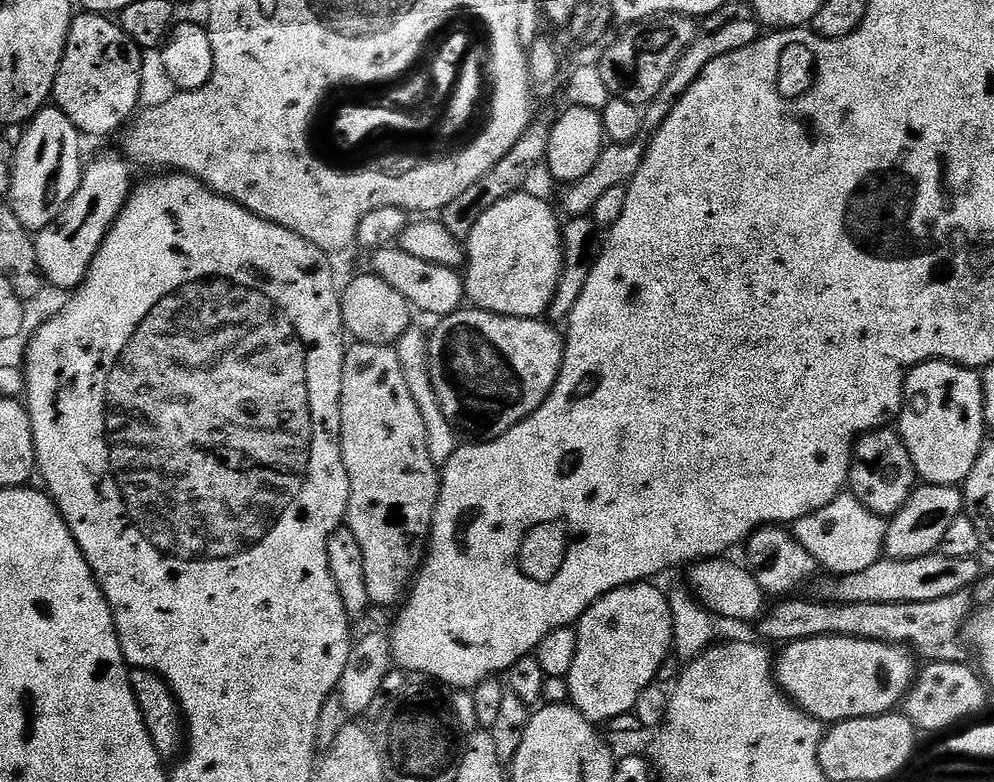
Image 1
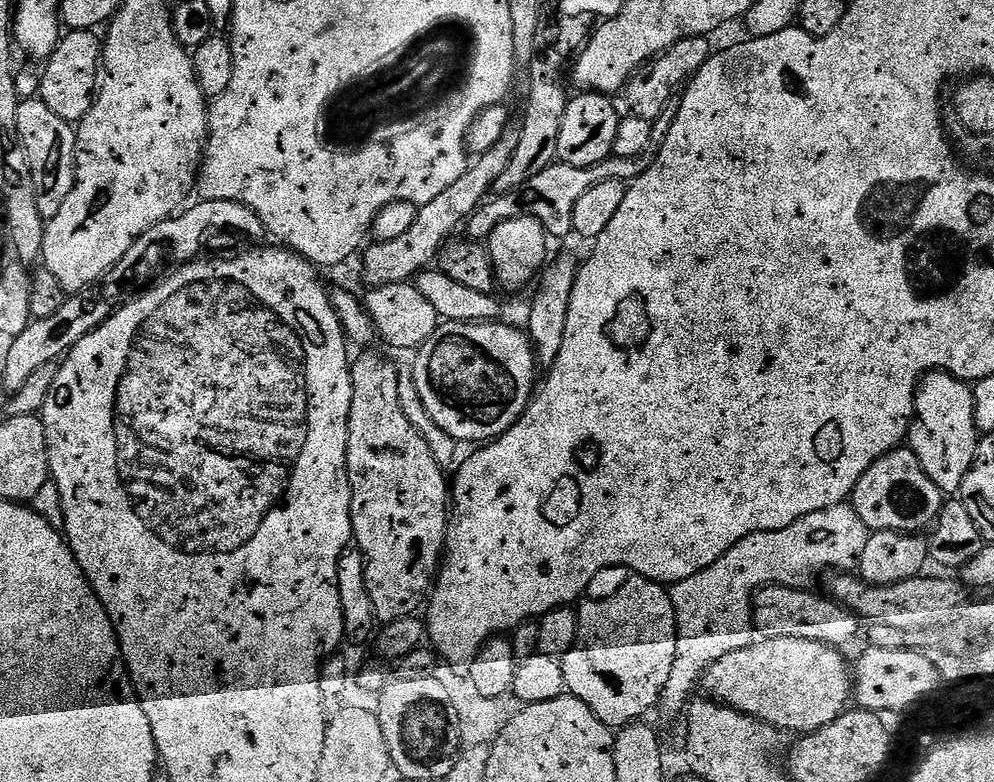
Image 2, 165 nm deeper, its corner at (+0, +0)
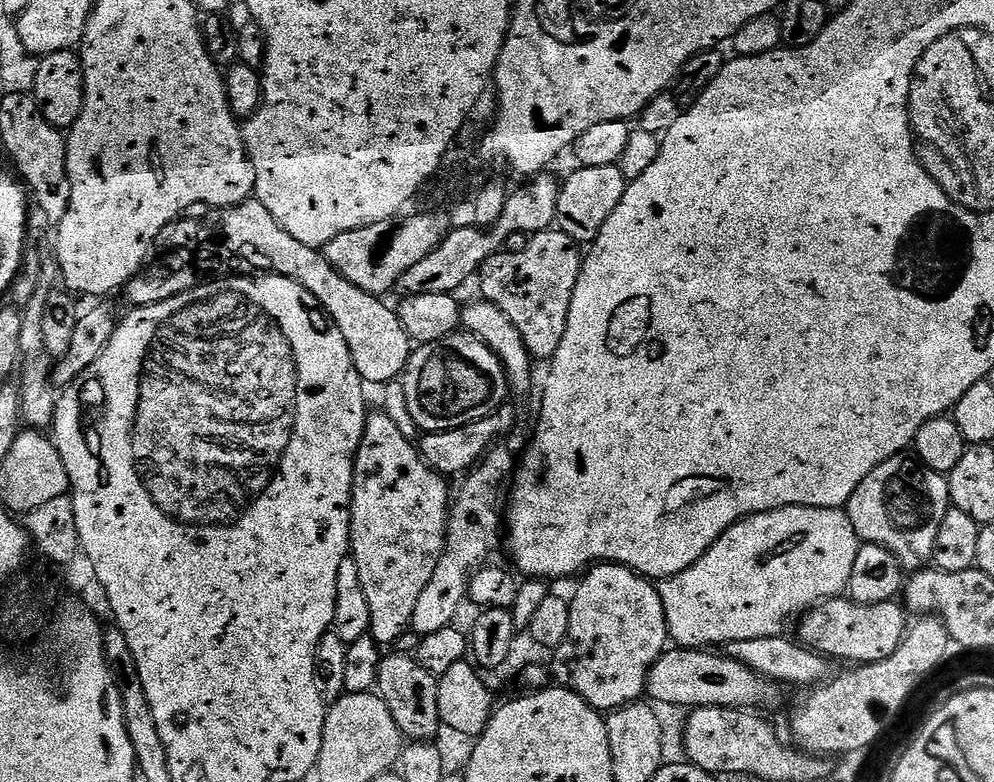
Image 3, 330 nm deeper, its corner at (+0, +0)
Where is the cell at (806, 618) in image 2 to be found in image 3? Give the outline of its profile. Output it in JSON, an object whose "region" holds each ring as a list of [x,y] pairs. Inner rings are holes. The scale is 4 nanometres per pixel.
{"region":[[[837,598],[816,605],[799,621],[799,643],[825,658],[849,660],[849,665],[877,664],[890,658],[909,631],[909,617],[899,603],[887,600],[881,604],[856,604],[850,598]]]}

